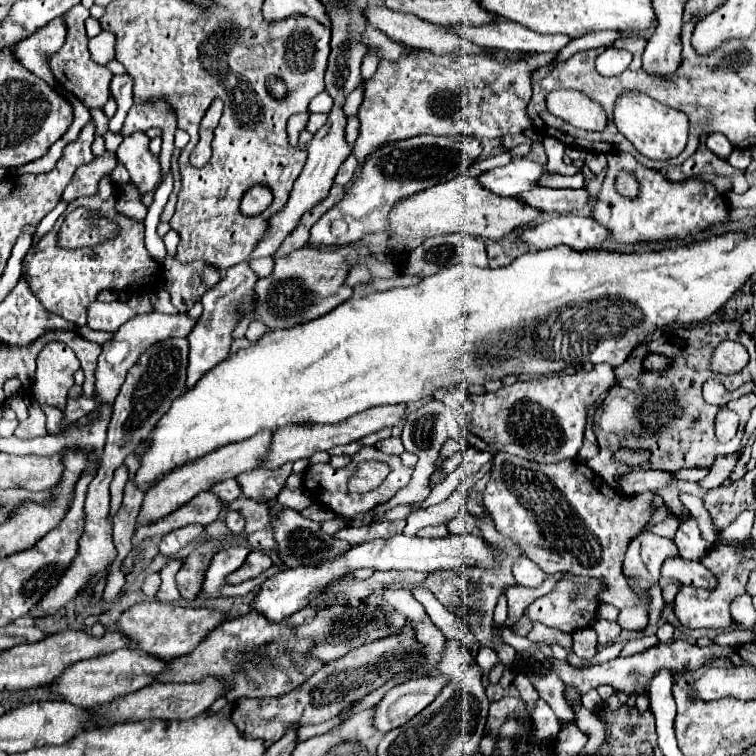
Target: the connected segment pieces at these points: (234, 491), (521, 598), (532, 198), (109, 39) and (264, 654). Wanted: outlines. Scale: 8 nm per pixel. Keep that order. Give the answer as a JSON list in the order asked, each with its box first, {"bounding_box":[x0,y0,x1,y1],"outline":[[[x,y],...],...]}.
[{"bounding_box":[210,478,242,502],"outline":[[[236,478],[224,480],[222,484],[218,484],[218,486],[210,488],[210,490],[216,492],[224,502],[232,502],[232,500],[236,500],[236,498],[242,496],[242,488],[238,486],[238,480],[236,480]]]},{"bounding_box":[504,572,566,620],"outline":[[[566,572],[550,574],[550,580],[546,580],[546,582],[544,582],[542,586],[538,586],[538,588],[512,586],[512,588],[504,590],[504,594],[506,594],[506,598],[508,598],[508,614],[510,614],[510,618],[512,618],[512,620],[518,620],[518,618],[524,614],[524,610],[526,610],[538,596],[548,594],[548,592],[554,588],[554,584],[556,584],[558,580],[562,580],[564,576],[566,576]]]},{"bounding_box":[514,188,590,214],"outline":[[[534,188],[526,194],[514,196],[518,202],[536,208],[544,214],[564,214],[572,210],[582,210],[590,204],[590,196],[580,190],[556,190],[556,188]]]},{"bounding_box":[88,32,114,64],"outline":[[[100,32],[98,36],[90,38],[88,50],[90,50],[90,58],[98,64],[106,64],[114,60],[114,34]]]},{"bounding_box":[162,606,322,702],"outline":[[[306,606],[298,610],[294,616],[286,618],[284,622],[268,622],[264,616],[248,612],[240,614],[236,618],[226,618],[220,622],[206,638],[196,646],[190,654],[172,658],[174,666],[162,674],[162,682],[194,682],[198,678],[230,678],[234,682],[234,690],[226,694],[228,702],[234,702],[242,696],[254,696],[254,698],[266,698],[266,696],[282,696],[296,686],[300,686],[306,678],[310,678],[316,670],[320,670],[322,662],[312,658],[308,650],[314,646],[310,640],[294,638],[294,626],[304,624],[306,620],[312,620],[316,614],[312,606]]]}]

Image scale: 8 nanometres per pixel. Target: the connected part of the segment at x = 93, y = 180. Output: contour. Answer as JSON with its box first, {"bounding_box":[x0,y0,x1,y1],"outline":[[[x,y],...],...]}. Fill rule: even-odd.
{"bounding_box":[62,150,118,202],"outline":[[[106,150],[102,156],[98,156],[92,162],[80,166],[74,172],[74,178],[70,180],[70,184],[66,186],[62,200],[72,202],[72,200],[76,200],[80,196],[92,196],[92,194],[96,194],[98,182],[102,180],[102,176],[110,176],[112,170],[116,168],[116,164],[118,164],[116,154],[110,152],[110,150]]]}

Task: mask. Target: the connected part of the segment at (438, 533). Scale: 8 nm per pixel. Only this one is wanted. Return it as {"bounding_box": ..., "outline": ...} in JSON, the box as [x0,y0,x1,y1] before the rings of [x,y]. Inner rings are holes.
{"bounding_box":[418,524,450,538],"outline":[[[444,524],[432,526],[432,528],[424,528],[424,530],[418,532],[419,537],[431,536],[432,538],[446,538],[448,534],[450,534],[450,532],[448,532],[448,528],[446,528]]]}

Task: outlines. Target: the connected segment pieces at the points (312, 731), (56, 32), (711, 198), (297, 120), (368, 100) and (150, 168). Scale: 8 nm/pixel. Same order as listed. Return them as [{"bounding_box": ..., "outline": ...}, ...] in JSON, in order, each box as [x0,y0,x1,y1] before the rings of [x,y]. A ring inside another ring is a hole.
[{"bounding_box":[298,716,340,744],"outline":[[[336,716],[336,718],[328,720],[328,722],[324,722],[324,724],[318,724],[318,726],[302,726],[302,728],[298,730],[298,744],[300,744],[300,742],[306,742],[306,740],[310,740],[310,738],[314,738],[314,736],[320,736],[320,734],[328,732],[328,730],[332,730],[332,728],[338,726],[338,724],[340,724],[340,722],[338,722],[338,716]]]},{"bounding_box":[16,16,66,86],"outline":[[[64,16],[50,20],[46,26],[38,28],[30,38],[18,42],[16,56],[22,62],[24,68],[28,68],[32,74],[48,82],[50,86],[56,86],[56,78],[50,70],[50,56],[56,54],[66,38],[66,24]]]},{"bounding_box":[592,152,728,244],"outline":[[[608,152],[606,156],[608,172],[594,198],[592,218],[596,218],[596,222],[600,222],[608,230],[608,240],[622,244],[684,240],[688,236],[694,236],[696,232],[712,230],[728,222],[726,198],[716,190],[712,182],[706,182],[700,176],[688,178],[684,182],[670,182],[658,170],[650,170],[636,162],[636,158],[628,152]],[[620,170],[630,170],[638,176],[640,196],[636,200],[628,200],[614,190],[614,178]]]},{"bounding_box":[288,110,312,146],"outline":[[[306,110],[306,112],[302,112],[302,114],[290,116],[290,122],[288,122],[288,134],[290,134],[292,146],[298,146],[298,134],[300,134],[300,130],[306,128],[306,122],[308,122],[310,114],[312,114],[312,112]]]},{"bounding_box":[352,50,556,170],"outline":[[[420,50],[398,62],[380,62],[378,70],[370,80],[364,82],[364,100],[358,110],[360,136],[352,148],[358,158],[358,170],[362,162],[388,142],[434,134],[434,136],[476,136],[476,138],[502,138],[506,134],[522,134],[524,128],[530,128],[532,122],[526,114],[530,102],[530,72],[548,66],[556,54],[530,54],[526,62],[494,62],[494,58],[474,58],[474,56],[452,56],[452,54],[432,54]]]},{"bounding_box":[116,132,160,194],"outline":[[[134,132],[126,136],[116,150],[118,160],[126,166],[126,170],[130,172],[130,178],[134,178],[142,194],[150,192],[160,180],[160,162],[150,152],[148,144],[150,144],[150,138],[146,136],[146,132]]]}]

